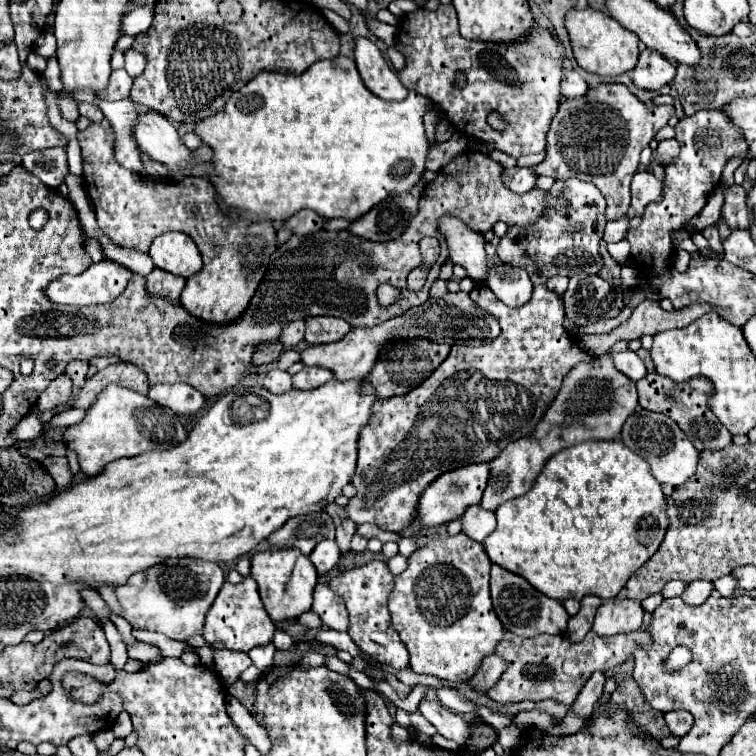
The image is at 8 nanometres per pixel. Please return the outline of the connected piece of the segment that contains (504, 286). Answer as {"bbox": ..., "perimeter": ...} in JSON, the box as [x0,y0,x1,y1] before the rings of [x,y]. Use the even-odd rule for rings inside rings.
{"bbox":[486,263,532,307],"perimeter":[[[492,263],[486,285],[508,307],[520,307],[532,297],[532,281],[528,273],[508,263]]]}

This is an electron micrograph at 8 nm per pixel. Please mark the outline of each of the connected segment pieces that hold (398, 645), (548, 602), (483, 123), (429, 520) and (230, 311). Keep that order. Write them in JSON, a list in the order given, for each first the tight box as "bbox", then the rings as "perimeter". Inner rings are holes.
[{"bbox":[330,561,408,669],"perimeter":[[[370,561],[368,565],[356,567],[352,571],[346,571],[344,575],[338,575],[330,581],[330,587],[344,599],[348,607],[348,617],[350,617],[350,627],[348,635],[352,641],[368,653],[372,659],[380,663],[388,663],[396,669],[406,669],[408,667],[408,651],[404,643],[400,641],[398,633],[390,625],[390,613],[388,613],[388,595],[394,589],[394,575],[390,573],[386,561]]]},{"bbox":[490,565,570,637],"perimeter":[[[492,565],[492,573],[490,573],[490,593],[492,593],[492,603],[494,603],[494,611],[498,615],[498,619],[502,621],[506,631],[512,631],[518,637],[536,637],[536,635],[560,635],[564,633],[570,615],[566,613],[564,605],[556,599],[544,597],[540,591],[536,591],[526,579],[498,567]]]},{"bbox":[394,5,564,159],"perimeter":[[[440,5],[436,11],[416,9],[408,13],[398,25],[398,37],[394,47],[404,55],[404,69],[398,71],[398,77],[406,89],[416,91],[422,97],[434,101],[434,105],[448,117],[448,121],[468,137],[474,137],[484,143],[492,143],[494,149],[518,159],[520,155],[540,153],[546,147],[546,133],[550,129],[550,121],[556,115],[560,97],[560,81],[562,81],[562,61],[564,47],[562,43],[550,35],[548,31],[534,29],[522,43],[516,45],[496,45],[484,41],[468,41],[458,33],[458,19],[452,5]],[[464,73],[466,85],[456,87],[456,75]],[[490,113],[498,113],[500,119],[506,121],[506,129],[496,131],[488,125],[486,117]]]},{"bbox":[418,463,490,527],"perimeter":[[[488,463],[464,465],[460,469],[454,469],[454,471],[448,471],[444,475],[440,475],[440,479],[436,479],[420,497],[420,503],[418,503],[420,523],[424,527],[436,527],[436,525],[460,519],[470,505],[480,503],[482,493],[484,493],[486,483],[488,483],[488,475],[490,475],[490,465]]]},{"bbox":[78,119,276,325],"perimeter":[[[102,119],[100,123],[92,123],[88,129],[78,131],[78,143],[82,147],[82,161],[84,161],[84,185],[92,197],[92,203],[96,207],[96,219],[100,229],[120,247],[130,247],[136,251],[146,253],[149,247],[156,239],[156,235],[166,233],[166,231],[182,231],[188,237],[194,239],[202,253],[204,267],[198,275],[190,277],[186,281],[186,287],[180,297],[180,305],[194,317],[202,317],[206,323],[214,325],[226,325],[238,321],[240,313],[246,311],[250,299],[254,297],[266,269],[270,263],[270,255],[276,249],[276,229],[270,221],[258,221],[250,223],[232,211],[224,213],[218,203],[214,201],[214,187],[208,179],[202,177],[188,177],[180,183],[172,183],[166,179],[148,179],[140,173],[132,173],[116,163],[114,157],[114,143],[116,135],[112,125]]]}]

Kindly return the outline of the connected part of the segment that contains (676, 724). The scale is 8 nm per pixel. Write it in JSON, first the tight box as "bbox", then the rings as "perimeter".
{"bbox":[666,711,694,737],"perimeter":[[[668,711],[666,713],[666,723],[676,737],[684,737],[694,723],[694,717],[688,711]]]}

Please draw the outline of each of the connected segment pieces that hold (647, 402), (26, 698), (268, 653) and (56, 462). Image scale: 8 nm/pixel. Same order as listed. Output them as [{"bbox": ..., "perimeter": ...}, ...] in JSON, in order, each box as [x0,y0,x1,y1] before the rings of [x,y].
[{"bbox":[636,373,732,451],"perimeter":[[[648,373],[644,379],[640,379],[636,383],[636,387],[638,387],[640,405],[648,411],[664,413],[672,421],[676,421],[698,451],[702,451],[702,449],[722,449],[722,447],[732,443],[732,435],[720,425],[720,421],[712,415],[712,411],[706,405],[708,397],[712,395],[712,383],[708,379],[698,377],[698,379],[692,379],[692,381],[678,385],[668,377],[662,377],[658,373]]]},{"bbox":[10,691,41,705],"perimeter":[[[18,691],[11,696],[10,700],[17,705],[26,705],[38,698],[39,694],[41,693],[38,691]]]},{"bbox":[250,645,274,673],"perimeter":[[[260,645],[260,647],[254,647],[250,649],[250,659],[252,663],[264,673],[272,667],[272,659],[274,659],[274,645]]]},{"bbox":[42,455,72,489],"perimeter":[[[50,455],[42,461],[42,465],[48,469],[58,489],[66,489],[72,483],[72,473],[68,469],[68,459],[64,455]]]}]

